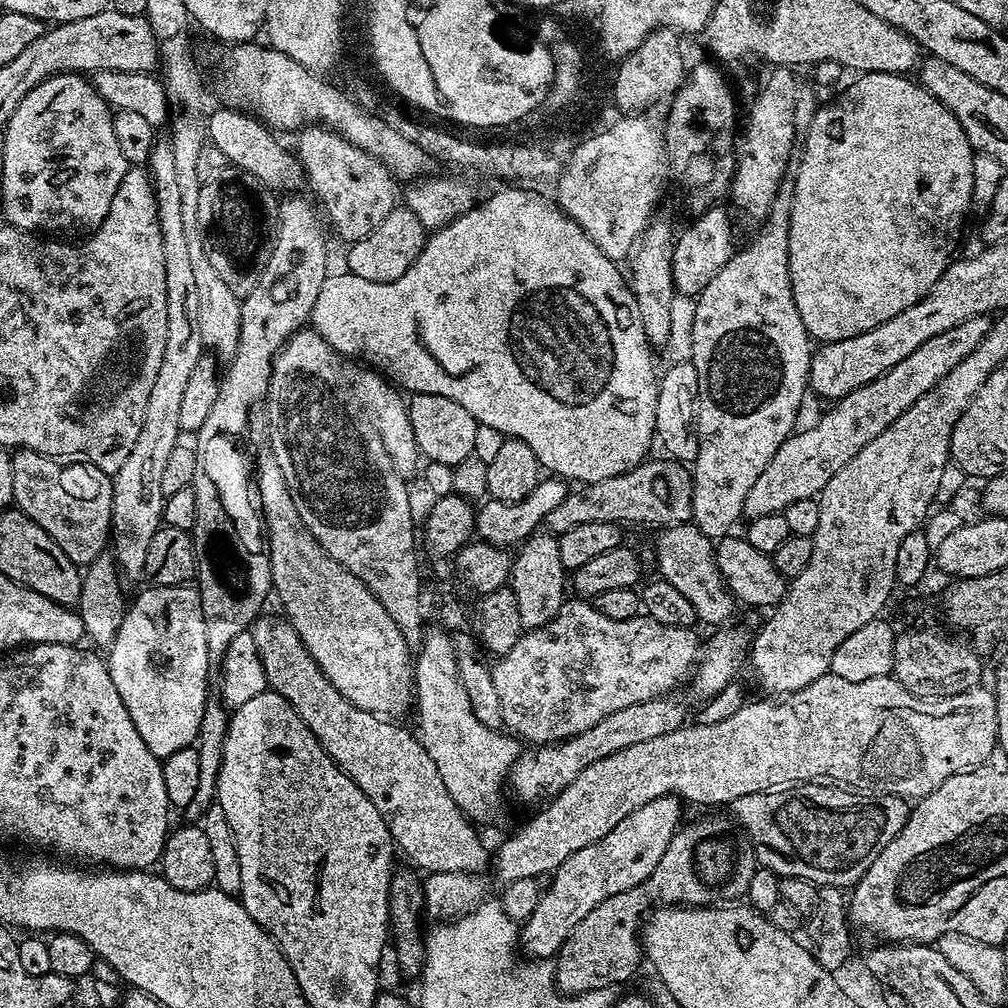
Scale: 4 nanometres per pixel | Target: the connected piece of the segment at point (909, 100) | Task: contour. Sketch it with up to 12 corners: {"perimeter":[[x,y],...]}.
{"perimeter":[[915,79],[816,109],[788,215],[813,341],[914,306],[974,149]]}

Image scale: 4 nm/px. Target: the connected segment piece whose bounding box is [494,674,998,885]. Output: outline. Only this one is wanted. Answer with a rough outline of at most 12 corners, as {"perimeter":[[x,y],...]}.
{"perimeter":[[829,674],[590,762],[494,852],[553,873],[654,798],[820,780],[925,796],[995,691]]}

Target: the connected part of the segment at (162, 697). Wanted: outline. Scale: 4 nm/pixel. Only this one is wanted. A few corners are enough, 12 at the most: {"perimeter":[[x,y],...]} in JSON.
{"perimeter":[[192,586],[145,587],[107,649],[158,757],[195,745],[209,702]]}

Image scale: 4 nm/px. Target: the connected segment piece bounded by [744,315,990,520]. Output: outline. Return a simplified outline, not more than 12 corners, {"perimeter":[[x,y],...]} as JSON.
{"perimeter":[[987,315],[922,342],[793,431],[746,494],[783,512],[826,482],[986,338]]}

